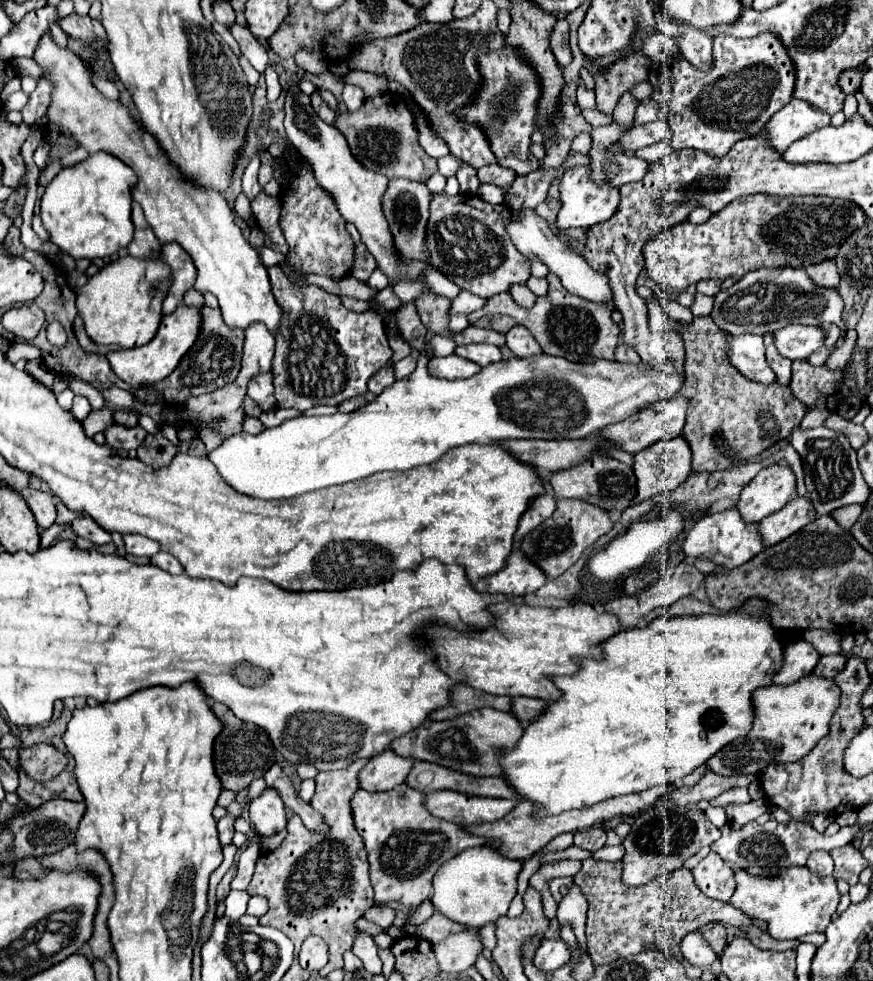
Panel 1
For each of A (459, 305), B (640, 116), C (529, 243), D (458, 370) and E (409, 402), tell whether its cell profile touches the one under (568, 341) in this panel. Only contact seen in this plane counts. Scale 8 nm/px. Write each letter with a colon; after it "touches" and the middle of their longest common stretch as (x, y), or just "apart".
A: touches (479, 309)
B: apart
C: touches (575, 293)
D: apart
E: touches (576, 361)

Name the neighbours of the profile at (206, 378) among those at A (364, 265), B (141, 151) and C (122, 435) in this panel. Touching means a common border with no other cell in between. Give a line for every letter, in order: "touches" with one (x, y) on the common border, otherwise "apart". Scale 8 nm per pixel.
A: apart
B: touches (226, 324)
C: apart

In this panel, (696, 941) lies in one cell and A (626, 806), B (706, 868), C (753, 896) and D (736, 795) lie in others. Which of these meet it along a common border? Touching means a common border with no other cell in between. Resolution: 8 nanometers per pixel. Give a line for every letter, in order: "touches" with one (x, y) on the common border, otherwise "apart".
A: apart
B: apart
C: apart
D: apart

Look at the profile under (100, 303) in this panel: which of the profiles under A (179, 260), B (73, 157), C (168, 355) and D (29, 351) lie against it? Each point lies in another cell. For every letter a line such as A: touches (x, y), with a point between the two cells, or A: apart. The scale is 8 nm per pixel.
A: touches (167, 283)
B: apart
C: touches (149, 341)
D: apart

